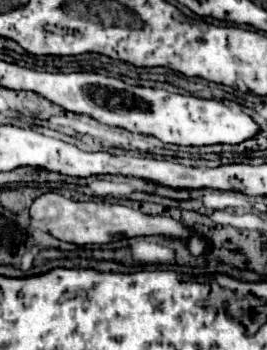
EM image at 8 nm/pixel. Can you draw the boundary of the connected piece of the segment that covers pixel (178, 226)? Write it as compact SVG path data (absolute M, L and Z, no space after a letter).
M44 193L38 199L34 199L30 207L30 217L36 221L42 221L54 237L76 243L76 245L88 245L88 243L110 243L122 237L140 237L140 235L166 235L166 237L192 237L196 235L194 229L184 227L182 223L174 221L172 217L154 217L140 211L134 211L124 205L116 203L102 203L102 201L90 201L90 203L76 203L70 201L58 193Z

